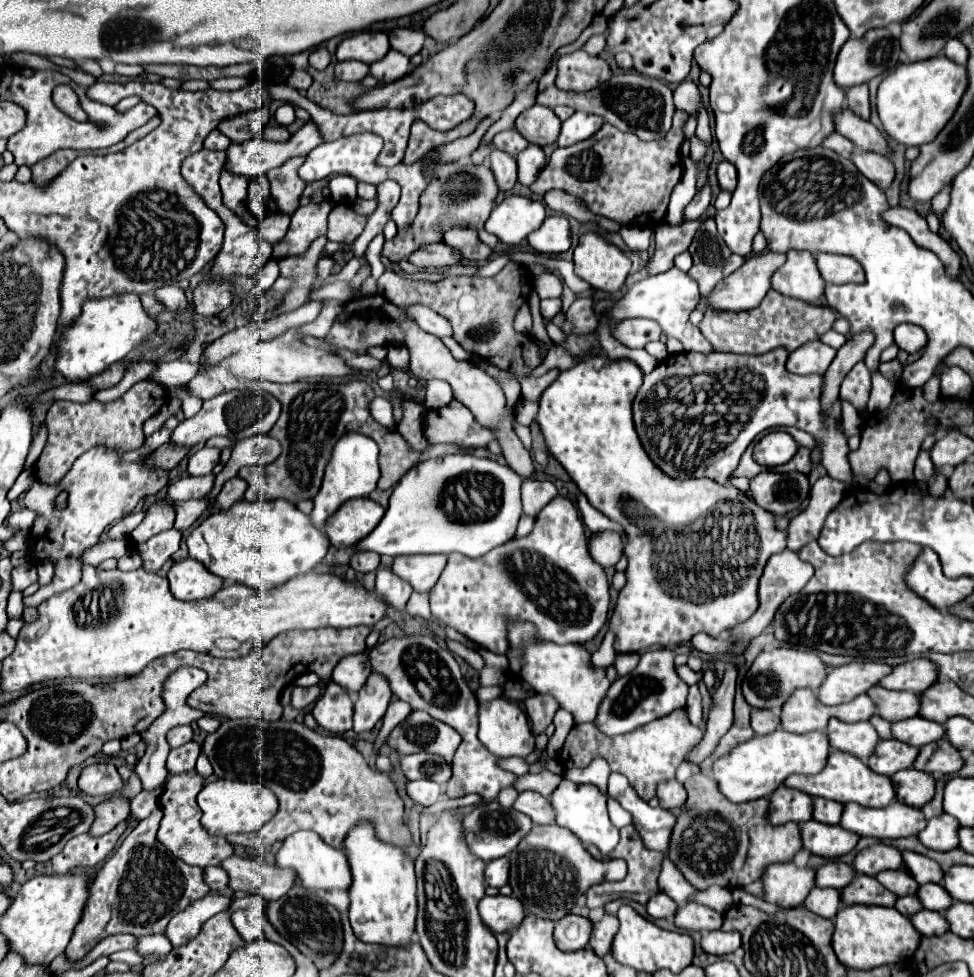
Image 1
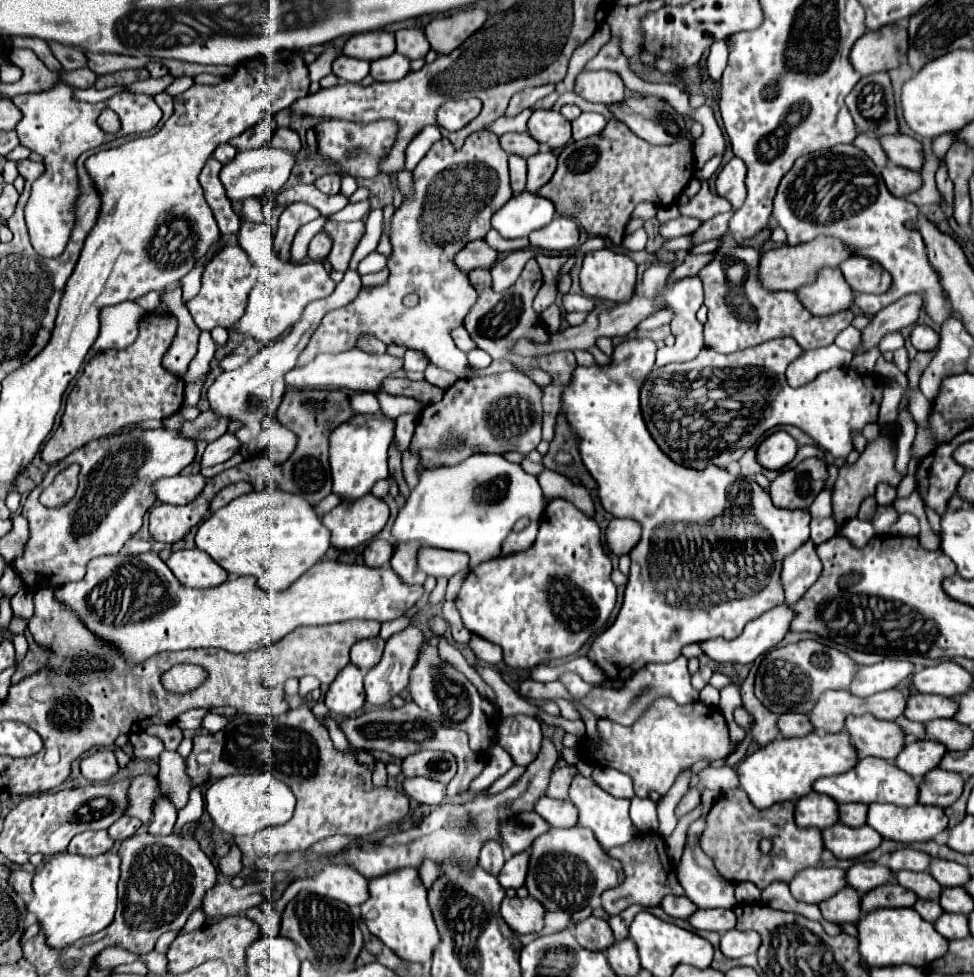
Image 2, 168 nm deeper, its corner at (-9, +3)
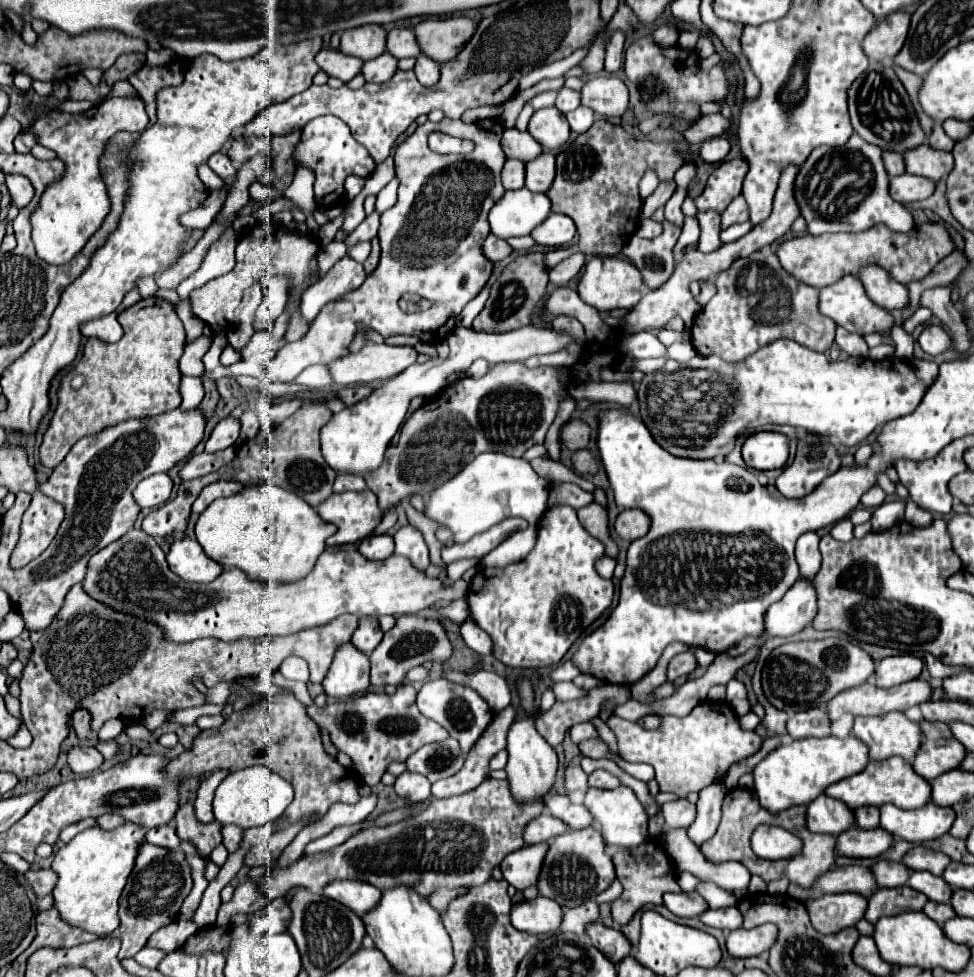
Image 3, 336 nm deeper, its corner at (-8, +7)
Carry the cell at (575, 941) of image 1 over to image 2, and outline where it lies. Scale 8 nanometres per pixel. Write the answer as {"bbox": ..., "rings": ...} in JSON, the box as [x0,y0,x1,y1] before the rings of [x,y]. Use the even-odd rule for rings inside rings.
{"bbox":[573,915,615,951],"rings":[[[595,915],[583,919],[575,925],[573,937],[577,939],[577,943],[581,947],[591,949],[591,951],[603,951],[615,941],[609,923],[601,917],[595,917]]]}

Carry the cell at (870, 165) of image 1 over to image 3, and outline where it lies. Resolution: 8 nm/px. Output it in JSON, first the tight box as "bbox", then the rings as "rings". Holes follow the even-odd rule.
{"bbox":[890,173,936,205],"rings":[[[910,173],[890,179],[890,195],[902,205],[928,199],[934,193],[934,189],[936,189],[936,183],[932,183],[926,177],[918,177]]]}

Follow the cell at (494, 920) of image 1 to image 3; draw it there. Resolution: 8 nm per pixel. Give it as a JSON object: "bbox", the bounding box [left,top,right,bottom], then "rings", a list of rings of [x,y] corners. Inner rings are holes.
{"bbox":[512,897,562,935],"rings":[[[546,897],[522,901],[512,907],[512,925],[520,931],[528,931],[534,935],[556,931],[562,919],[562,907]]]}

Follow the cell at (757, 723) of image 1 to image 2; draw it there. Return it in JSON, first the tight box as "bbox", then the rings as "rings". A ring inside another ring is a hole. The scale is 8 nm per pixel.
{"bbox":[777,713,813,737],"rings":[[[783,713],[777,719],[779,733],[783,737],[799,737],[809,731],[813,731],[813,725],[809,725],[809,717],[801,713]]]}

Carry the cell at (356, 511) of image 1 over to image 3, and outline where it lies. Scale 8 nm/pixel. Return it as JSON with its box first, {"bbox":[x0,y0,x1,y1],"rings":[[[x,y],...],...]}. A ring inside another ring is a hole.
{"bbox":[318,489,382,547],"rings":[[[370,489],[358,493],[334,493],[332,497],[328,497],[328,501],[320,503],[318,513],[324,521],[334,523],[338,527],[338,531],[328,537],[328,547],[356,543],[370,535],[382,521],[378,499]]]}

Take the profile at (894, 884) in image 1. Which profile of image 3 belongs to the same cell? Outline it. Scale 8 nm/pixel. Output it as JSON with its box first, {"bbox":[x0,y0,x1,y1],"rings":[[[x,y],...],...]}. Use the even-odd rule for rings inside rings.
{"bbox":[908,871,954,903],"rings":[[[912,871],[908,885],[924,893],[926,897],[930,897],[930,901],[936,901],[936,903],[950,903],[954,893],[954,889],[942,877],[936,877],[928,871]]]}

